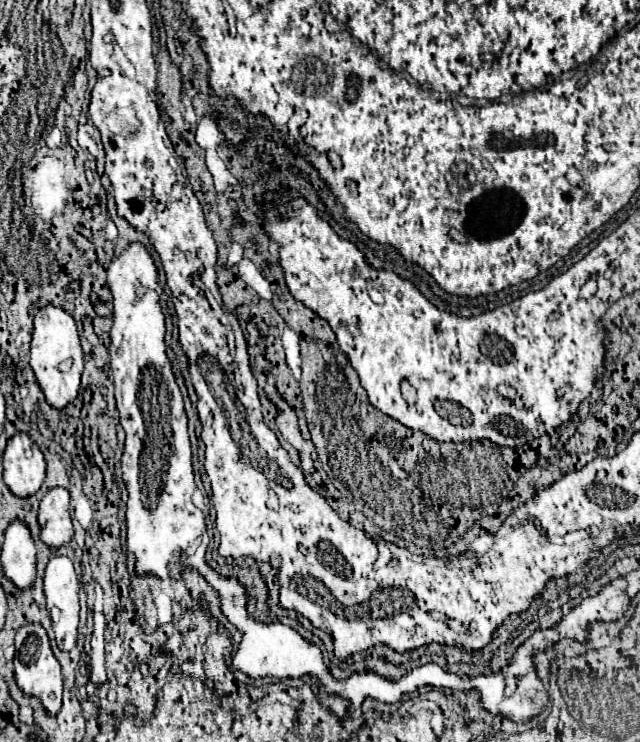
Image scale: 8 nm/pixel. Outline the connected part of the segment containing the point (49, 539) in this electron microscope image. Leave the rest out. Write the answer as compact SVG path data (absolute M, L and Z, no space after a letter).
M62 487L50 489L44 499L40 501L38 511L38 525L40 525L40 539L50 551L56 551L70 543L74 529L70 519L70 495Z

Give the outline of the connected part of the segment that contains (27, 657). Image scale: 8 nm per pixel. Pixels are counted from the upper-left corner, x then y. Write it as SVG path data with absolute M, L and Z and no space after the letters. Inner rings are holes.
M24 625L16 631L14 641L14 677L16 685L22 689L26 697L36 697L48 715L58 715L62 705L62 671L60 663L50 649L50 639L42 625Z

